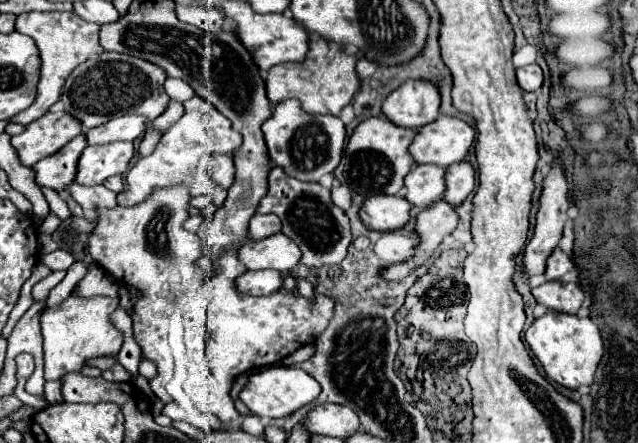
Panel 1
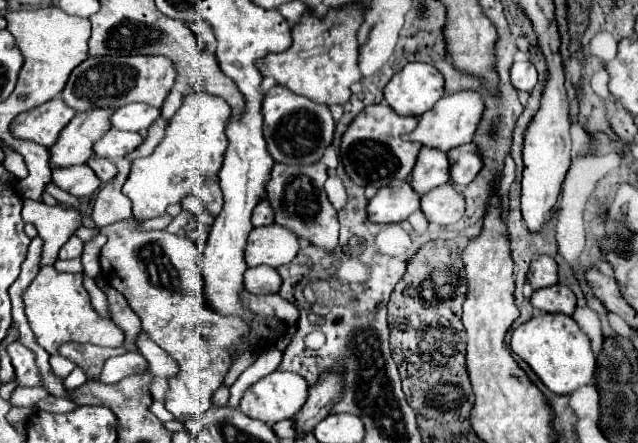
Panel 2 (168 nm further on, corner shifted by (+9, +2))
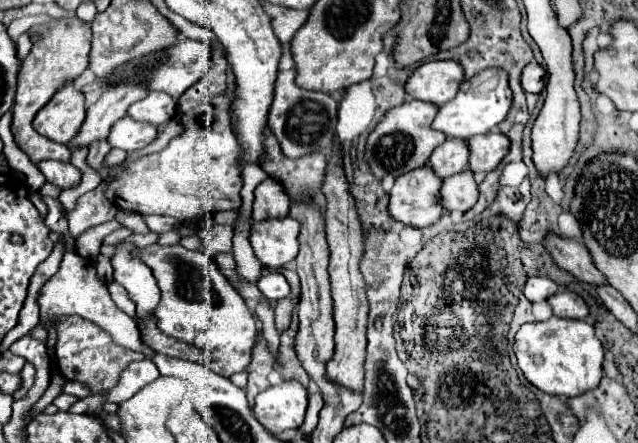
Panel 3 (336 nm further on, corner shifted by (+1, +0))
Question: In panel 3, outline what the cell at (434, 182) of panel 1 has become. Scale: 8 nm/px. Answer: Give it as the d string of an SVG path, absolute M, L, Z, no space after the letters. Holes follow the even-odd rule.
M446 138L446 142L440 144L432 152L428 164L434 170L434 174L444 180L448 176L454 176L458 172L468 170L468 156L470 156L470 150L464 140Z

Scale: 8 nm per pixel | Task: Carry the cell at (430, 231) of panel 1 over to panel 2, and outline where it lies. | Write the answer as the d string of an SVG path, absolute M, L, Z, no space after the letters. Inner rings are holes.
M450 182L422 196L422 212L430 222L436 222L442 226L458 222L466 210L464 206L466 206L464 196Z

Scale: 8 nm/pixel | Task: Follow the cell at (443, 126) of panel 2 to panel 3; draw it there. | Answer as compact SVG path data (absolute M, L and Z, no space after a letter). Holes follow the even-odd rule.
M486 68L480 74L476 74L474 78L464 80L460 84L460 90L458 90L456 98L446 102L438 110L438 114L432 122L432 128L446 134L448 138L470 140L472 136L492 132L506 118L510 104L512 104L512 92L508 88L506 72L498 70L498 68Z

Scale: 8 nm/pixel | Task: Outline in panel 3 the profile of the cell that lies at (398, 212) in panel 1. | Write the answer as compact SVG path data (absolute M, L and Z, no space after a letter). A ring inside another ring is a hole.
M428 166L402 174L390 190L390 216L410 226L434 224L442 216L440 186L442 180Z

